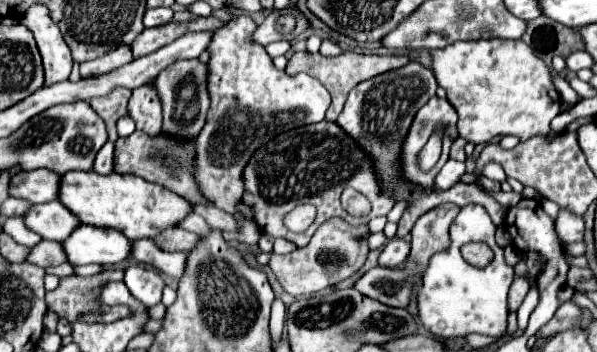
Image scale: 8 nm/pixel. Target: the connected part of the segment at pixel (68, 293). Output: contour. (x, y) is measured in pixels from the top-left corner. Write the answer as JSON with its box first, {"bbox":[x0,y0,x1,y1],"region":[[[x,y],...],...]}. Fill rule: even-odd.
{"bbox":[46,270,130,322],"region":[[[104,270],[104,272],[88,276],[88,278],[74,276],[74,274],[66,276],[66,278],[60,280],[56,290],[46,292],[46,304],[60,318],[68,318],[70,322],[78,322],[78,320],[86,320],[86,322],[114,322],[114,320],[126,318],[126,316],[130,316],[130,308],[126,308],[126,306],[106,306],[106,304],[100,304],[100,300],[98,300],[102,288],[108,282],[122,280],[122,278],[124,278],[122,270]]]}

